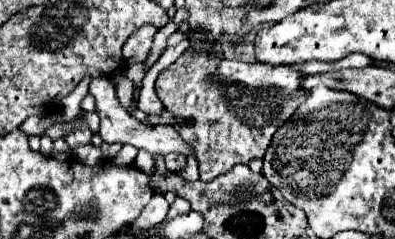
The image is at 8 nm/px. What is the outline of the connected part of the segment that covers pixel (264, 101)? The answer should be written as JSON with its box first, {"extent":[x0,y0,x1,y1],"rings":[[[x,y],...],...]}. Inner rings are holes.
{"extent":[155,30,309,182],"rings":[[[195,30],[187,34],[189,48],[179,56],[175,64],[171,64],[167,70],[161,72],[155,92],[161,98],[167,112],[171,112],[177,120],[181,120],[185,126],[175,124],[179,136],[183,142],[195,152],[199,160],[199,174],[203,182],[209,182],[227,170],[231,170],[235,164],[249,164],[255,158],[263,158],[267,152],[267,146],[271,144],[271,138],[275,136],[275,130],[295,114],[297,106],[307,100],[309,90],[303,90],[301,84],[305,82],[307,74],[293,68],[293,66],[279,66],[269,68],[263,64],[245,64],[241,60],[227,60],[221,58],[213,62],[213,34],[209,30]]]}

